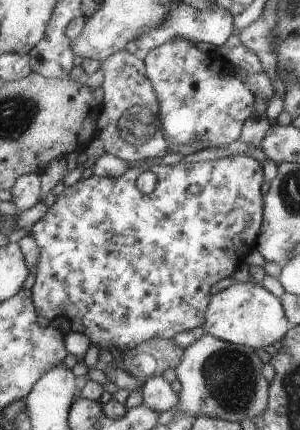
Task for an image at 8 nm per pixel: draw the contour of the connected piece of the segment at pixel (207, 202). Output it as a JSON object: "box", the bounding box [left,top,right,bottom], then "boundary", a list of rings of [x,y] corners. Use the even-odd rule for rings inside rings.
{"box":[29,155,264,358],"boundary":[[[232,155],[194,163],[181,161],[173,165],[161,163],[147,166],[145,161],[140,161],[127,169],[119,178],[91,175],[90,178],[82,178],[72,186],[65,187],[55,203],[47,209],[45,216],[29,230],[29,234],[36,240],[42,255],[37,266],[35,284],[31,290],[36,313],[47,318],[48,326],[59,329],[65,336],[70,332],[85,334],[91,345],[100,349],[106,348],[111,353],[116,347],[122,353],[121,358],[129,349],[153,337],[173,339],[177,333],[203,326],[206,308],[212,297],[211,286],[231,276],[256,246],[256,238],[263,222],[264,195],[261,194],[263,182],[264,172],[261,162],[246,155]],[[148,170],[157,176],[157,186],[152,192],[142,193],[135,185],[135,180],[139,174]]]}

